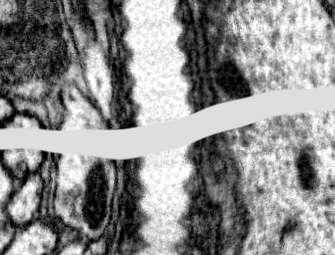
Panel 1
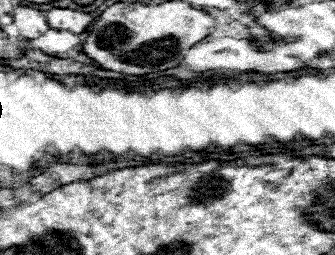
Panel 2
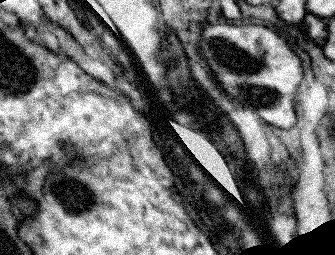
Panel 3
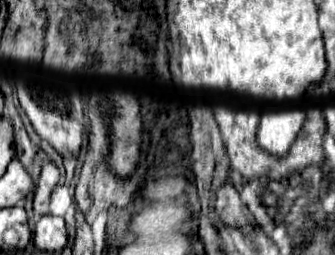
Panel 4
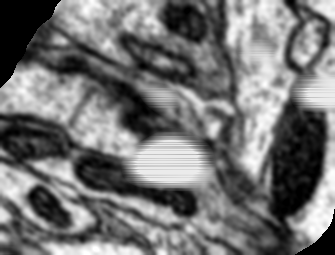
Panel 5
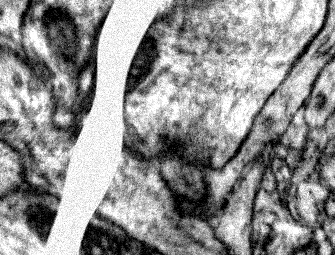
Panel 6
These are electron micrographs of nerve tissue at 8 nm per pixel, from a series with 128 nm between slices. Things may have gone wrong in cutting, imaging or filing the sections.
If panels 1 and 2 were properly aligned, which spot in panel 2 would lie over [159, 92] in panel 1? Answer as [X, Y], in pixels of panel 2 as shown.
[194, 120]

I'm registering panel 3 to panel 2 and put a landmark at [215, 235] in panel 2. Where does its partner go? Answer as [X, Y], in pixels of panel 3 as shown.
[101, 215]

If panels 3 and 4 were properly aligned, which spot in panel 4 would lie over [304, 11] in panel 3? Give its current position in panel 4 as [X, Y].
[4, 131]

